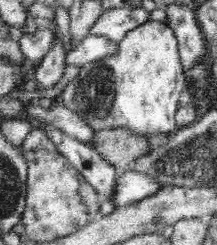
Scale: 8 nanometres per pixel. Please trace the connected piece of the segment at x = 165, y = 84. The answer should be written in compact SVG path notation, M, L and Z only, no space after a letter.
M151 21L129 33L119 44L119 55L103 59L113 72L117 89L113 107L113 115L117 117L113 117L113 125L122 130L129 129L130 134L145 140L176 133L180 129L176 119L178 99L189 84L182 72L174 29Z

